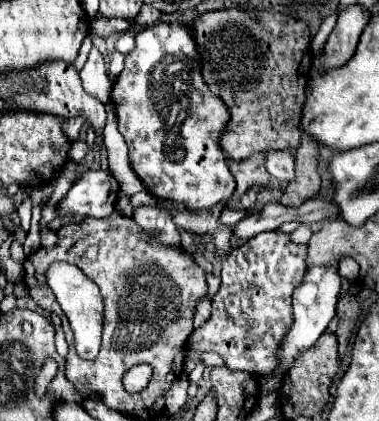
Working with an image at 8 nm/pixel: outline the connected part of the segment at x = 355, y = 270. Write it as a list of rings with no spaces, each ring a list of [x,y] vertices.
[[[345,257],[339,263],[338,272],[340,276],[354,281],[359,277],[359,265],[354,259]]]

